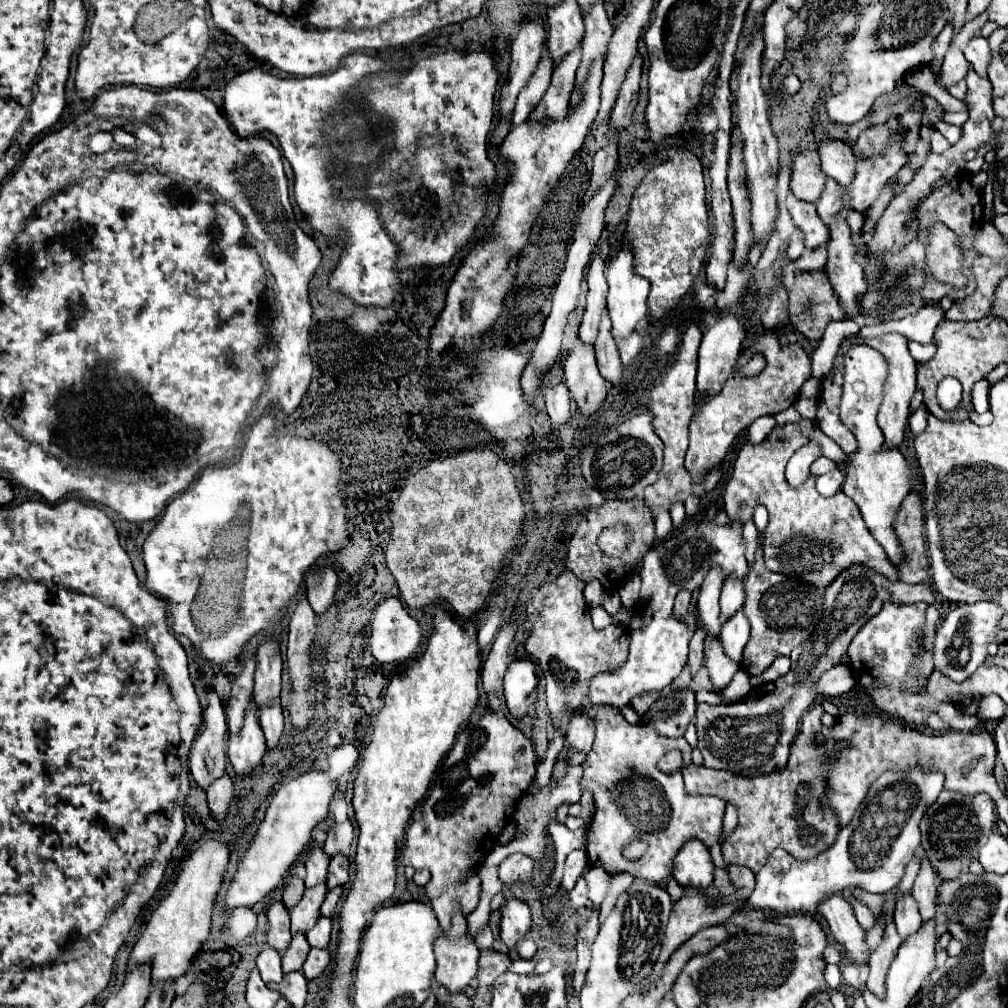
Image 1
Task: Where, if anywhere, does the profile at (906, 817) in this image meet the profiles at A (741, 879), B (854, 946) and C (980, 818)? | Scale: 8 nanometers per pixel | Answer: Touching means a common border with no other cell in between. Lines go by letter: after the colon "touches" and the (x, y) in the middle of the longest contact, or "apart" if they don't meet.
A: touches (752, 890)
B: touches (826, 896)
C: touches (922, 818)

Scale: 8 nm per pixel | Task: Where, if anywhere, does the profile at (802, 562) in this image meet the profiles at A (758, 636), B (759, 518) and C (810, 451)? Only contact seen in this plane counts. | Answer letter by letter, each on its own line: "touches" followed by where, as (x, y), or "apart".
A: touches (787, 574)
B: touches (768, 515)
C: touches (785, 468)

